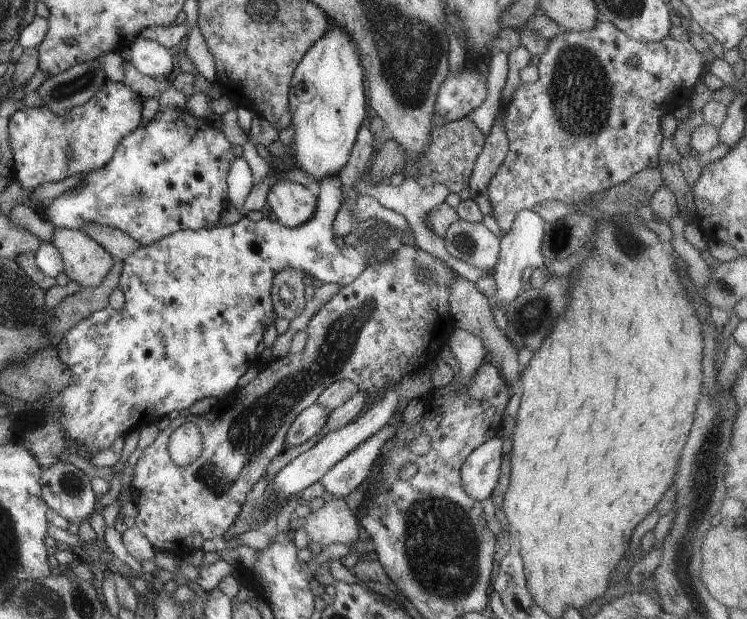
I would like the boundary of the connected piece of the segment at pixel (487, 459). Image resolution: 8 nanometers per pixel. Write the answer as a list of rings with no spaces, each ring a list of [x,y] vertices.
[[[494,436],[466,458],[461,469],[461,484],[473,500],[481,502],[492,495],[501,472],[503,444],[500,436]]]

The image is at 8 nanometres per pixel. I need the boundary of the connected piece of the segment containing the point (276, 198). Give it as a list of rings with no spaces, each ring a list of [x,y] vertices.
[[[287,179],[276,182],[268,192],[267,209],[281,226],[305,224],[318,207],[318,198],[302,184]]]

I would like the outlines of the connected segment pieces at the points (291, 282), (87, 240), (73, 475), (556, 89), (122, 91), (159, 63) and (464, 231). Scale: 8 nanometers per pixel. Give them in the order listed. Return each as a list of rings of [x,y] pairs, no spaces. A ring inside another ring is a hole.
[[[283,269],[273,276],[271,302],[276,318],[297,318],[305,308],[305,301],[310,293],[304,285],[305,274],[295,269]]]
[[[55,229],[50,243],[60,252],[64,273],[82,288],[96,287],[113,266],[114,258],[84,230]]]
[[[59,461],[42,470],[40,485],[45,504],[70,523],[78,523],[95,510],[96,498],[86,474]]]
[[[603,18],[598,20],[597,26],[594,29],[586,31],[566,30],[564,33],[552,38],[549,41],[548,49],[541,55],[540,62],[538,62],[538,80],[534,83],[521,82],[518,89],[516,89],[516,93],[513,95],[512,101],[508,105],[503,106],[501,112],[508,151],[502,165],[498,168],[490,182],[489,200],[493,209],[492,216],[503,230],[503,236],[512,229],[515,217],[524,210],[536,212],[542,204],[550,202],[580,206],[580,204],[602,195],[606,190],[614,188],[619,184],[625,184],[634,174],[647,167],[657,168],[660,164],[659,151],[664,140],[661,132],[661,119],[676,110],[687,100],[687,93],[691,93],[698,82],[700,82],[700,78],[702,78],[705,64],[705,58],[700,52],[696,51],[689,40],[676,41],[666,36],[660,41],[638,41],[628,36],[628,34],[621,32],[618,28],[614,27],[614,24]],[[630,56],[636,56],[639,59],[639,64],[635,65],[634,69],[630,69],[625,64],[625,60]]]
[[[107,80],[82,105],[68,109],[64,115],[46,106],[22,107],[10,116],[8,129],[13,155],[13,180],[24,190],[35,191],[47,182],[60,182],[106,167],[118,144],[142,122],[143,101],[123,82]]]
[[[137,37],[128,49],[132,52],[131,64],[141,74],[162,78],[172,71],[172,54],[158,42]]]
[[[460,219],[448,228],[444,242],[451,256],[484,272],[494,269],[499,262],[501,240],[482,223]]]

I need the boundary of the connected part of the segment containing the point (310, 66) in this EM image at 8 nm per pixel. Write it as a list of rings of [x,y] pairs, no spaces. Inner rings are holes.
[[[333,22],[331,30],[306,52],[293,73],[288,106],[289,126],[294,128],[292,158],[314,182],[338,175],[348,163],[358,132],[366,123],[363,75],[354,42]]]

